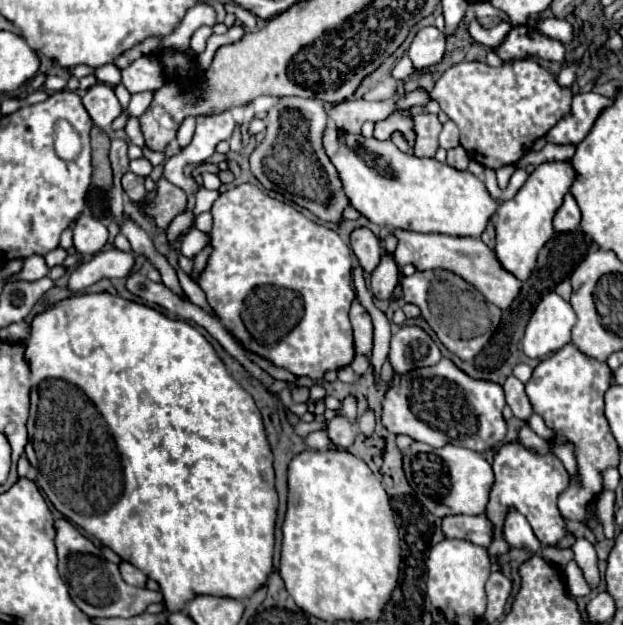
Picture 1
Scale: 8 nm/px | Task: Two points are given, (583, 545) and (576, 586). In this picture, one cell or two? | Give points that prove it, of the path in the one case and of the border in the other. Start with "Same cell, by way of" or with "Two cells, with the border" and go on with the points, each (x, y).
Two cells, with the border (574, 561), (578, 565), (580, 565), (580, 569), (583, 571), (583, 576), (585, 577), (587, 584), (589, 584), (589, 588), (591, 588), (592, 590)

